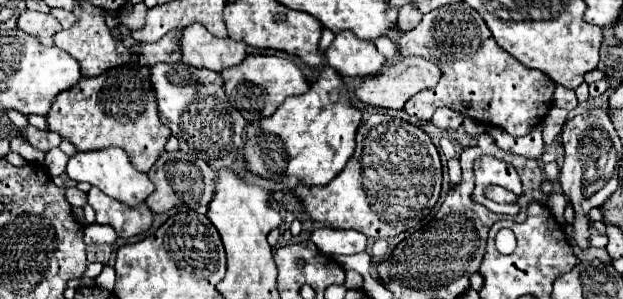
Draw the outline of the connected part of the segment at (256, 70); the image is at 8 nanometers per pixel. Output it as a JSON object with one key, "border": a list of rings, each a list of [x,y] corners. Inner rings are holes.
{"border":[[[251,54],[241,64],[225,68],[221,72],[225,78],[225,92],[227,100],[235,110],[241,112],[241,116],[249,122],[261,120],[271,116],[287,98],[305,94],[309,90],[309,80],[299,70],[299,66],[283,56],[275,54]]]}

